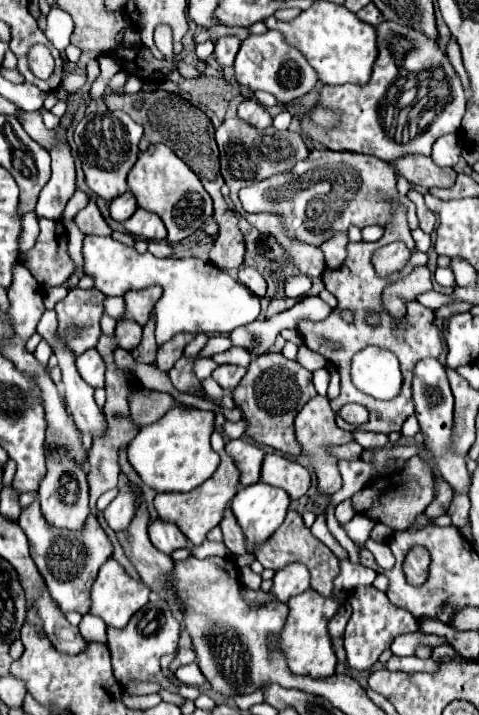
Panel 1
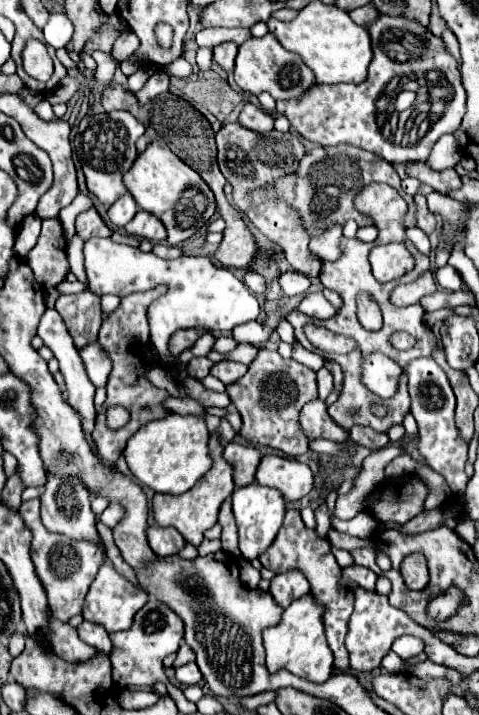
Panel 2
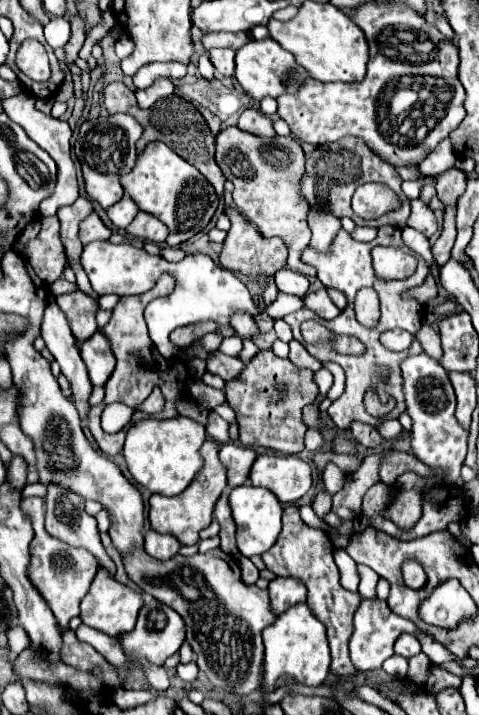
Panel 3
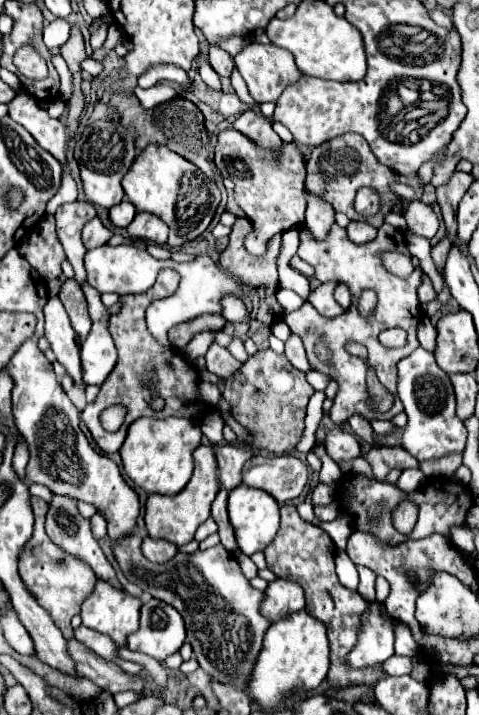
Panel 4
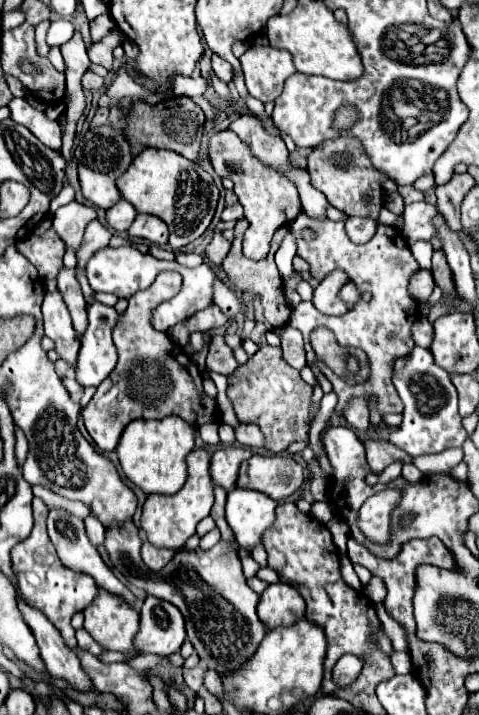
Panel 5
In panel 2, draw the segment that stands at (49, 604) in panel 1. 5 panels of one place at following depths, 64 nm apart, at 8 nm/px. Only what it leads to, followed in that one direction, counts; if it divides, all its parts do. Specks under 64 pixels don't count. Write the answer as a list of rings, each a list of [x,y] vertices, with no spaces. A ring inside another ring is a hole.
[[[48,614],[48,638],[52,650],[68,662],[84,662],[96,654],[96,648],[80,640],[74,626],[68,622],[58,622],[52,614]]]

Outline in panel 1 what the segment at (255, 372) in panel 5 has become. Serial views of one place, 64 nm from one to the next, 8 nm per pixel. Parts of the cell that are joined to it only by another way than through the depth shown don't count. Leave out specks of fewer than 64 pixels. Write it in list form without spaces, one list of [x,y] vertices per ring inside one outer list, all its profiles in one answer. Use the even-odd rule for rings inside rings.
[[[262,354],[258,358],[252,358],[246,376],[236,386],[236,392],[232,392],[232,396],[236,406],[248,420],[248,436],[284,454],[300,454],[300,446],[294,438],[294,418],[300,408],[312,396],[316,396],[316,390],[312,386],[312,372],[302,368],[298,362],[286,360],[282,354]]]

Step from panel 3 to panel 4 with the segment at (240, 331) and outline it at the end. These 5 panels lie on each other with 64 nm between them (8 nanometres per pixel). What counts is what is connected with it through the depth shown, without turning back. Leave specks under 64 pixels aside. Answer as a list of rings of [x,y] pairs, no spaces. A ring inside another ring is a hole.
[[[224,298],[222,300],[222,306],[224,306],[224,312],[222,316],[232,322],[232,324],[242,324],[242,322],[248,322],[248,310],[246,306],[238,300],[238,298]]]

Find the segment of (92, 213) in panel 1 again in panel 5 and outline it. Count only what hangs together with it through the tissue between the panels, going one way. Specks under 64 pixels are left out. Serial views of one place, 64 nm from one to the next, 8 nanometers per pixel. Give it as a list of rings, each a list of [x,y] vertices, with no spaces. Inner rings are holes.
[[[92,220],[92,222],[86,226],[82,246],[80,246],[78,254],[76,254],[76,258],[78,258],[78,266],[84,268],[86,262],[88,262],[88,258],[90,258],[96,250],[106,248],[108,242],[110,242],[110,236],[112,236],[112,234],[110,234],[108,228],[104,228],[98,220]]]

